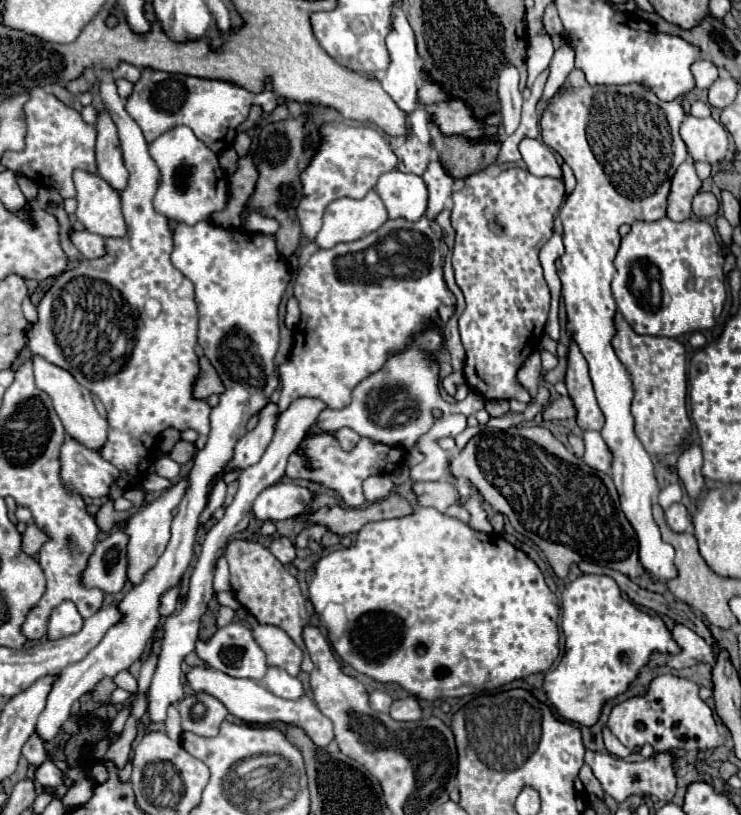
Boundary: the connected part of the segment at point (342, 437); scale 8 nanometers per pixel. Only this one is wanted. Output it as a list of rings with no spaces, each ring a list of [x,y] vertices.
[[[341,428],[341,430],[335,434],[335,438],[339,440],[339,444],[341,444],[343,450],[353,450],[361,436],[359,436],[357,432],[353,432],[351,428]]]

